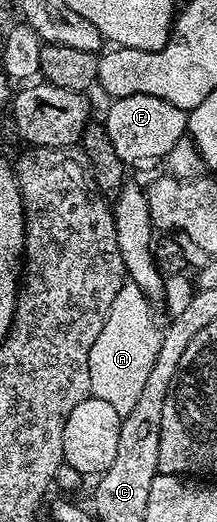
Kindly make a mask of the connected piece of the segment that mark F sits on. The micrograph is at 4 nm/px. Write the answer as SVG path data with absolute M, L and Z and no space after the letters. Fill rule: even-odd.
M127 95L114 98L103 118L105 130L119 159L133 170L149 171L162 162L188 130L188 112L155 95Z

